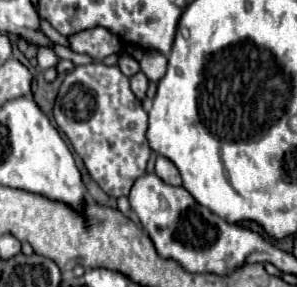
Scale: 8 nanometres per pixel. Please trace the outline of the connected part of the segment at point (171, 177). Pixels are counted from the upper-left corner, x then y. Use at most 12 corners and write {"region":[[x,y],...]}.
{"region":[[157,157],[155,173],[167,185],[181,185],[177,167]]}

